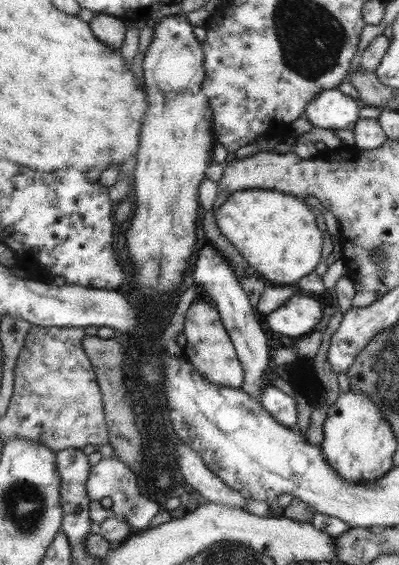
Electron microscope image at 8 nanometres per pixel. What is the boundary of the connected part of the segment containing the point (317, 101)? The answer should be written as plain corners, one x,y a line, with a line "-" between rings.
328,89
306,105
306,119
319,129
347,129
359,120
361,103
338,89

